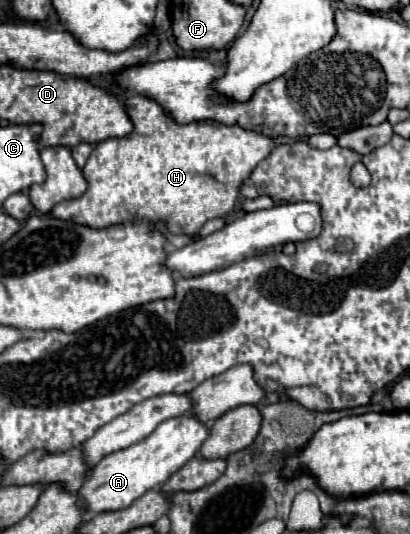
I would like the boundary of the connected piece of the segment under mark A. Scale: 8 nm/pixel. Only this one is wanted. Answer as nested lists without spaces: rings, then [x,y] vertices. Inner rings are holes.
[[[184,414],[180,418],[170,418],[162,422],[148,438],[124,450],[104,456],[94,466],[94,470],[90,470],[90,478],[86,478],[86,486],[78,490],[78,498],[82,498],[82,506],[86,506],[88,514],[122,510],[130,506],[146,490],[156,490],[178,468],[182,468],[190,458],[194,458],[206,438],[208,438],[208,426],[198,422],[194,416]]]

